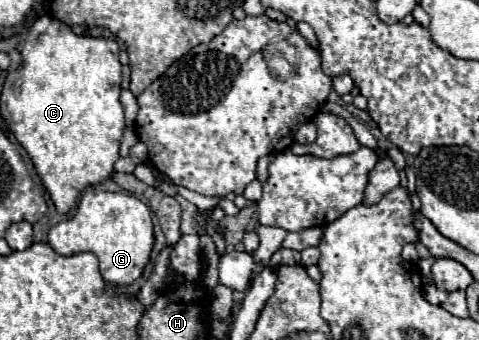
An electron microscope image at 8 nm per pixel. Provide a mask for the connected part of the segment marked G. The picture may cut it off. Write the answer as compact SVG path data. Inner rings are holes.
M86 190L76 214L50 228L48 244L62 256L86 250L94 252L100 260L102 278L114 286L128 286L142 274L152 252L154 232L150 208L132 194Z

